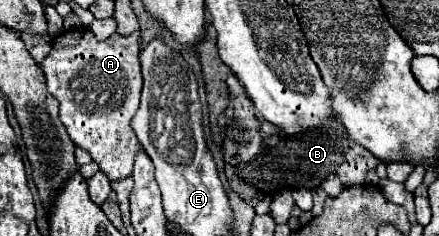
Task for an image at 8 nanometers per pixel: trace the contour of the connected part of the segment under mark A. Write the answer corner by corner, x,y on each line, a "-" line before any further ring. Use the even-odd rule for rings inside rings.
72,29
52,41
52,49
42,61
48,91
60,103
60,121
70,139
92,155
110,181
130,177
134,155
140,149
130,127
142,91
138,39
140,31
130,35
114,33
110,39
98,41
90,29

